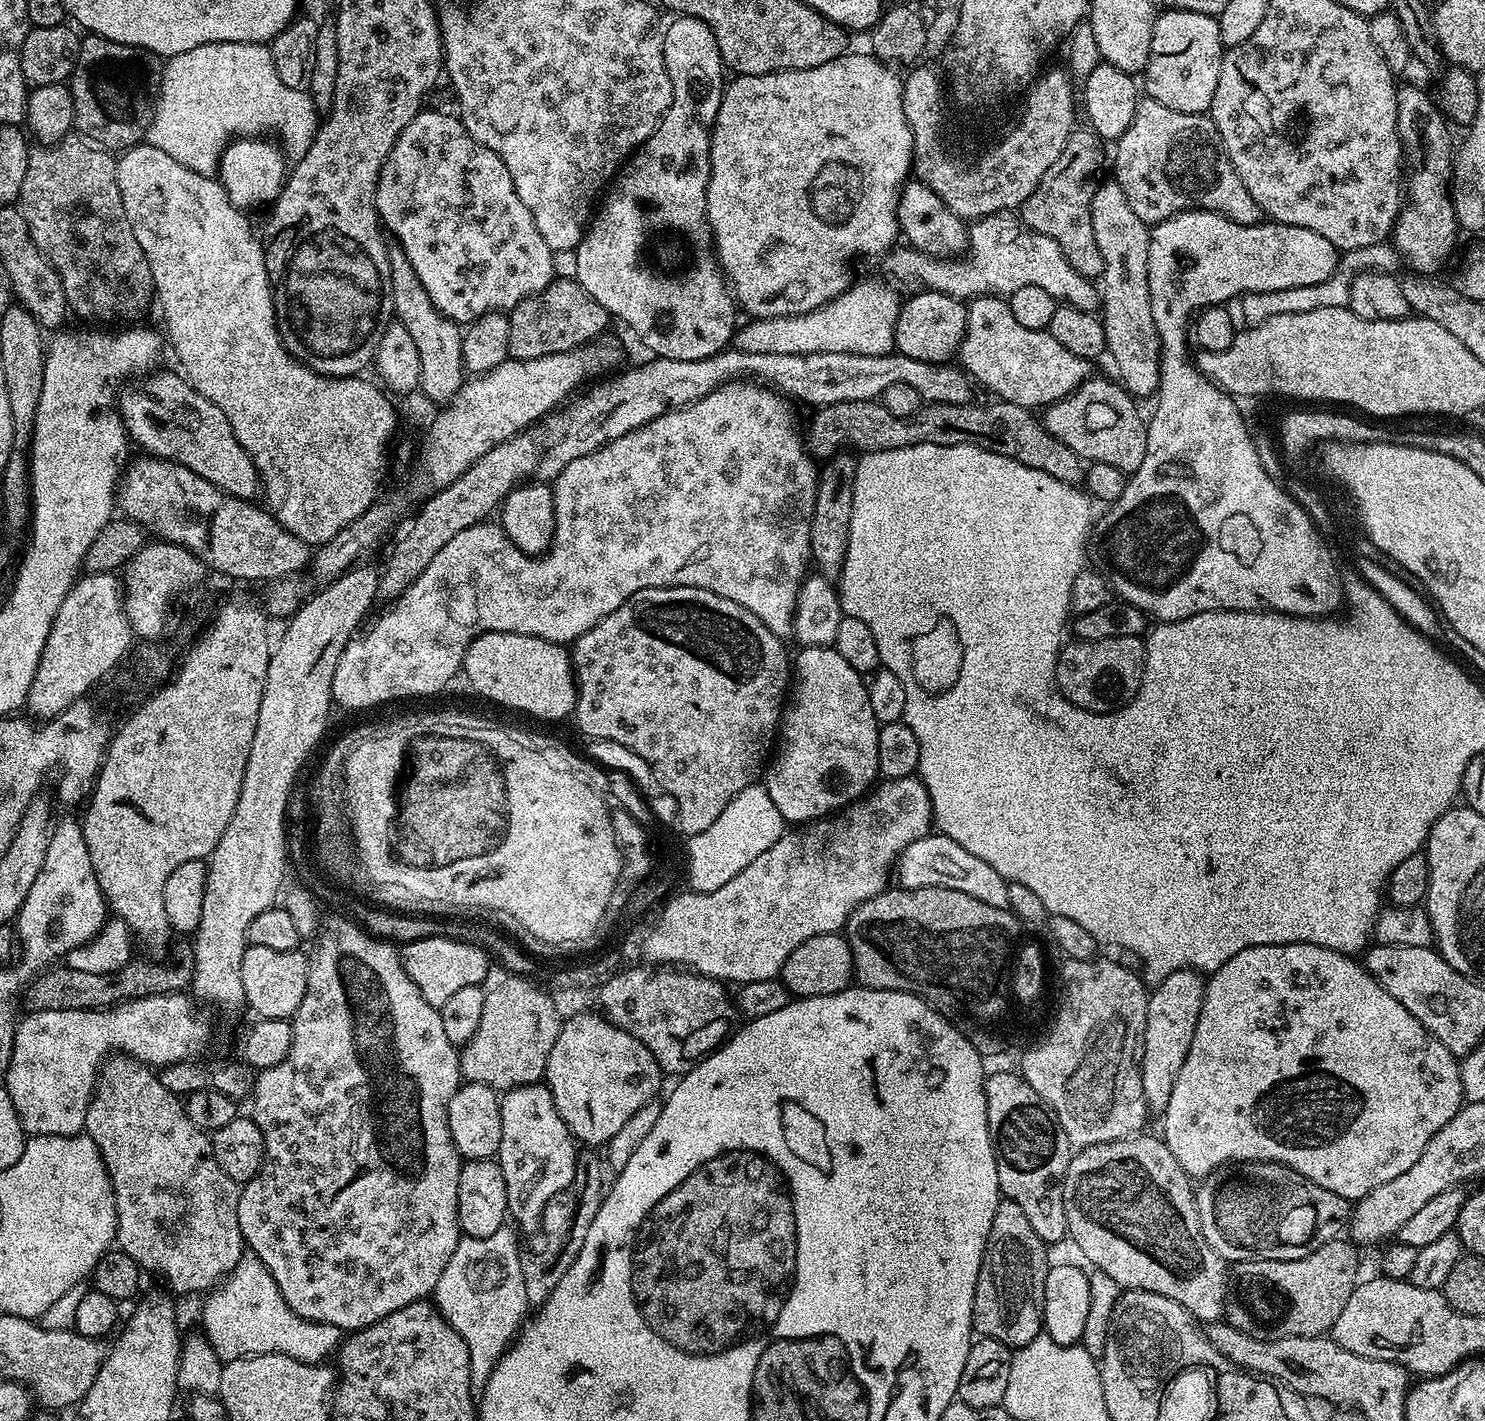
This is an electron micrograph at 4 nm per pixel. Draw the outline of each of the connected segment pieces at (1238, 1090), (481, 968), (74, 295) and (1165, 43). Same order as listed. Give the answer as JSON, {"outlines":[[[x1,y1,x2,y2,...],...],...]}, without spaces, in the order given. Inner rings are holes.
{"outlines":[[[1263,944,1262,946,1250,946,1246,950,1234,954,1234,958,1230,958,1230,962,1226,962,1217,972,1211,973,1207,977,1204,985,1202,1014,1198,1014,1198,1026,1194,1026,1194,1039,1190,1041,1190,1054,1186,1054,1186,1062,1182,1062,1182,1070,1178,1070,1178,1079,1174,1081,1174,1090,1170,1090,1170,1102,1162,1113,1162,1120,1164,1120,1162,1139,1170,1150,1170,1154,1174,1154,1174,1158,1178,1158,1178,1166,1182,1166,1182,1170,1186,1170,1189,1177,1192,1178,1207,1178,1221,1166,1228,1166,1233,1162,1269,1160,1275,1164,1284,1164,1287,1168,1293,1168,1310,1182,1314,1182,1326,1190,1334,1190,1334,1194,1346,1198,1349,1202,1355,1202,1361,1200,1366,1194,1370,1194,1370,1190,1382,1186,1382,1182,1390,1182,1394,1178,1398,1178,1398,1174,1403,1174,1405,1170,1410,1170,1410,1166,1414,1166,1414,1162,1418,1162,1418,1158,1422,1158,1422,1150,1426,1150,1426,1142,1430,1142,1430,1138,1434,1138,1434,1134,1438,1134,1438,1130,1442,1130,1442,1126,1446,1126,1446,1122,1450,1122,1450,1118,1454,1118,1454,1114,1460,1112,1466,1100,1463,1092,1463,1082,1460,1080,1460,1065,1461,1061,1458,1057,1451,1053,1434,1034,1428,1032,1426,1026,1418,1018,1414,1018,1413,1014,1410,1014,1406,1007,1402,1006,1401,1002,1398,1002,1397,998,1388,994,1387,990,1367,971,1359,959,1342,952,1335,952,1329,948,1314,946,1313,944]],[[445,936,415,940,403,945,402,959,406,974,410,974,422,998,426,998,426,1002,430,1002,430,1006,437,1010,444,1005,446,998,450,998,450,994,462,990,462,986,483,985,488,976,488,964,490,965,488,953,477,944,467,944]],[[69,134,61,138,58,143,47,146,36,146,28,153,26,162,26,178,22,178,22,190,20,191,19,207,24,213,26,222,30,226,30,234,38,246,38,250,52,263,62,282,62,290,68,299,69,309,84,319,84,322,96,320,128,320,124,322,136,322,140,315,148,308,148,303,153,303,154,289,150,266,146,262,146,254,142,254,142,246,138,246,138,238,134,238,134,230,130,230,130,222,126,218,126,210,122,206,122,194,118,190,118,178,116,177,117,157,109,149,95,144,88,136]],[[1181,8,1161,11,1154,26,1150,62,1142,73,1142,88,1148,91,1145,92,1147,99,1186,114,1207,113,1212,106,1214,89,1218,87,1225,51,1215,16]]]}

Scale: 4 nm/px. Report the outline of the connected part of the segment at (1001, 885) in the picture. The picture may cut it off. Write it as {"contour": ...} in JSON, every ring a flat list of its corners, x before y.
{"contour":[[929,834,910,842,900,851,894,865,894,876,902,888,945,888,946,890,962,890,962,894,970,894,970,898,978,898,978,902,986,902,986,906,1008,908,1007,888,1009,881,966,850,966,846,958,846,954,838,946,838,939,834]]}

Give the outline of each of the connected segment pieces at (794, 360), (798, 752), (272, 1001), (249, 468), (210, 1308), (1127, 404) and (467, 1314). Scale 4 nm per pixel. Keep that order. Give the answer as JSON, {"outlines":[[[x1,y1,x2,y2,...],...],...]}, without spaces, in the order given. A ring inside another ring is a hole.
{"outlines":[[[721,350,712,356,701,360,671,360,670,358,648,358,645,364,632,368,622,376,613,375,609,384,600,384,593,390,592,396,584,396,572,408,572,421,568,424,568,433,549,447,540,464,536,467,535,475,541,481,555,481,558,474,574,458,582,458,582,454,590,454,610,442,614,438,622,438,622,434,630,434,630,430,638,430,646,426,654,418,658,418,667,412,673,412,676,408,685,408,693,404,698,398,710,394,715,388,721,388,730,380,751,378,765,386,771,386,781,396,787,396,793,401,801,400,811,406,823,406,825,404,837,404,838,402,858,402,859,400,876,400,884,392,886,386,894,386,894,382,906,382,906,386,914,386,918,390,921,401,934,404,966,404,973,399,973,381,967,372,959,367,947,364,931,364,930,362,918,362,918,358,906,358,901,352,890,351,881,356,874,354,858,353,816,353,816,354,750,354,735,350]],[[801,647,799,651,790,664,790,695,782,709,774,755,762,776,765,790,774,801,774,806,778,806,778,814,782,814,785,822,792,826,820,820,860,799,877,783,880,771,880,725,874,718,874,710,870,710,865,677,856,672,854,666,850,666,850,662,836,652,835,647]],[[249,944,242,954,244,1004,252,1007,261,1020,286,1020,295,1016,308,986,308,956,297,950,269,950]],[[153,371,139,377,140,384,132,384,129,388,121,387,118,392,118,411,124,420,124,427,133,441,136,440,145,448,147,455,162,460,173,460,176,464,194,470,206,482,218,486,224,492,238,497,240,500,251,501,252,495,261,491,260,473,257,472,250,454,234,438,234,430,230,422,226,422,226,414,214,406,212,400,206,399,198,389,192,387,183,375,175,376,172,372]],[[251,1254,240,1259,236,1269,228,1273,223,1283,211,1289,206,1299,202,1332,222,1362,242,1356,286,1354,298,1362,318,1364,327,1361,327,1356,331,1352,333,1355,342,1343,342,1330,338,1326,319,1324,294,1314,282,1298,282,1290,278,1290,278,1282,274,1282,270,1270]],[[1096,379,1085,380,1066,398,1047,405,1042,412,1044,429,1054,434,1058,442,1070,446,1081,460,1093,464,1106,462,1106,466,1118,466,1118,470,1131,474,1146,458,1148,425,1136,409,1137,401,1115,379]],[[505,1224,490,1234,487,1238,474,1238,462,1236,454,1254,442,1270,438,1278,438,1286,435,1288,432,1298,451,1327,467,1344,471,1356,471,1378,475,1387,483,1387,487,1382,494,1366,507,1352,511,1342,517,1337,525,1319,526,1310,530,1305,526,1296,526,1282,524,1282,523,1266,524,1258,520,1256,518,1244,519,1233,511,1225]]]}

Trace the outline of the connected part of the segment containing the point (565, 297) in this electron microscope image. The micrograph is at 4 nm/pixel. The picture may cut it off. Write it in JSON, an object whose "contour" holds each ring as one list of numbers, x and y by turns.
{"contour":[[554,278,542,290,533,296,527,296,518,302,507,313,510,322,510,346,508,355,513,360,529,360,542,358,546,354,562,354,583,344,593,343,605,335,604,327,610,323,608,311,586,290,577,280,562,280]]}

